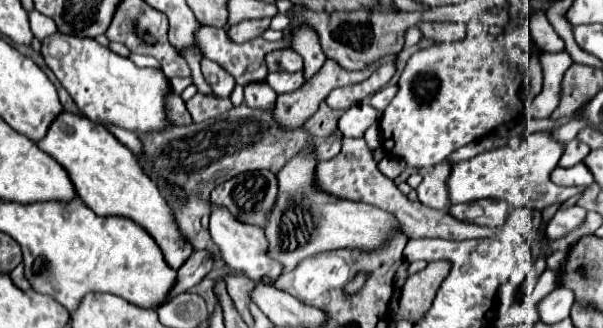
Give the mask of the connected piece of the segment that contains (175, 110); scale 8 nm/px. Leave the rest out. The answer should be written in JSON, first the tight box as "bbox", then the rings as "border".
{"bbox":[167,97,191,125],"border":[[[169,97],[167,99],[167,113],[175,125],[191,125],[191,115],[185,109],[185,103],[179,97]]]}

